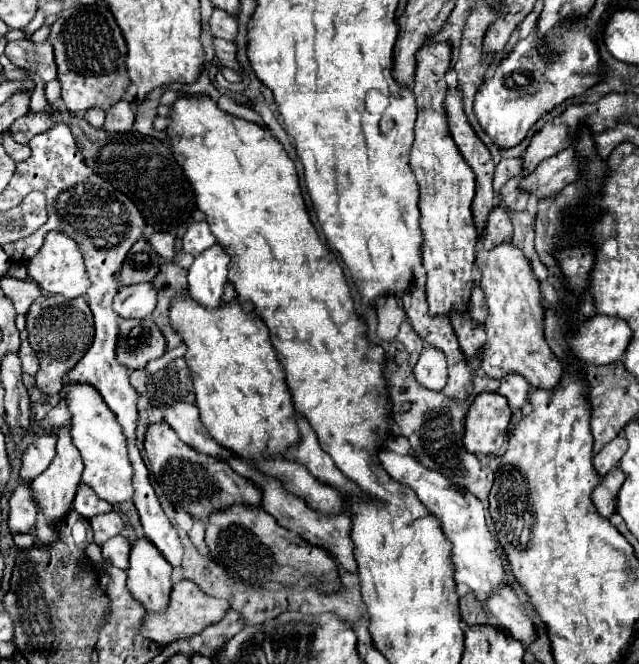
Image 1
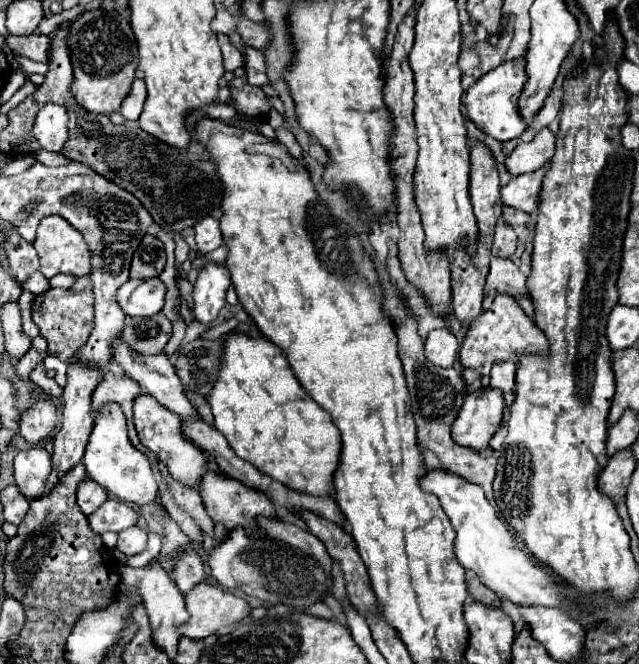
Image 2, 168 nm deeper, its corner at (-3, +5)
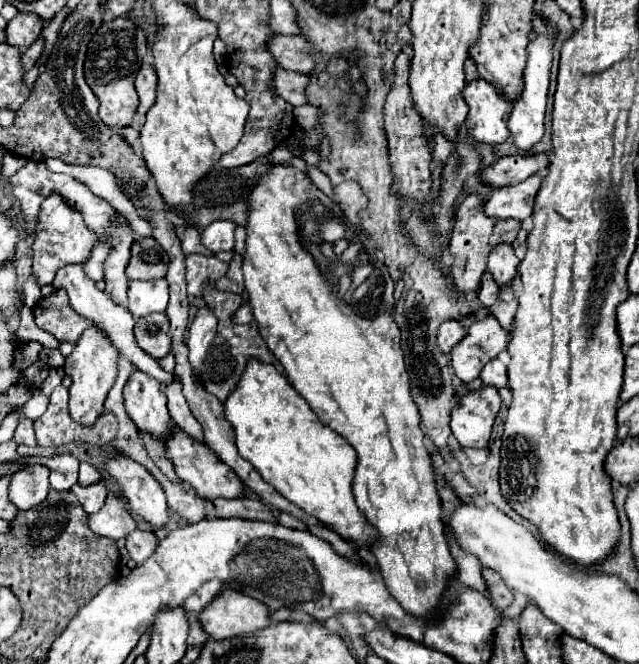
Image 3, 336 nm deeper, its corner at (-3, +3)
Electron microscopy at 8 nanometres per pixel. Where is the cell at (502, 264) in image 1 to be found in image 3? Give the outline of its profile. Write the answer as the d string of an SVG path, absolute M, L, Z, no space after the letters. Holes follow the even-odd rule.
M488 313L482 321L474 321L468 327L468 335L454 347L454 353L450 355L456 377L460 377L464 383L480 377L482 367L506 349L510 333L512 331L504 329L492 313Z

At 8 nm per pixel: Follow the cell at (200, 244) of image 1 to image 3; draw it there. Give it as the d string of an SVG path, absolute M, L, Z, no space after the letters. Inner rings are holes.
M214 221L202 231L202 245L210 251L232 251L234 249L234 227L232 221Z

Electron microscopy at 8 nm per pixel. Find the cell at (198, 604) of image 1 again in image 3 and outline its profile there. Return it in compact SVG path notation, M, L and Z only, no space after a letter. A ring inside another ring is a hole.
M224 587L202 613L198 613L202 629L212 639L230 639L242 633L254 633L270 623L268 607L260 601Z

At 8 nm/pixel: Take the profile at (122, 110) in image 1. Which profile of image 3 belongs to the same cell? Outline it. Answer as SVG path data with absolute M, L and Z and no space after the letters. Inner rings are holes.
M144 65L138 75L136 75L136 91L138 91L138 97L140 97L140 103L138 103L138 115L144 115L152 105L154 105L154 99L156 99L156 73L150 65Z

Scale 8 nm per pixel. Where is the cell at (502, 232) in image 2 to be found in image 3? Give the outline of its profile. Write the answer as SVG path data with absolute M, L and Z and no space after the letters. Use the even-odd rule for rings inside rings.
M500 243L492 249L490 261L488 261L488 271L494 275L498 283L508 283L514 279L516 269L518 269L518 257L514 255L514 247L508 243Z

